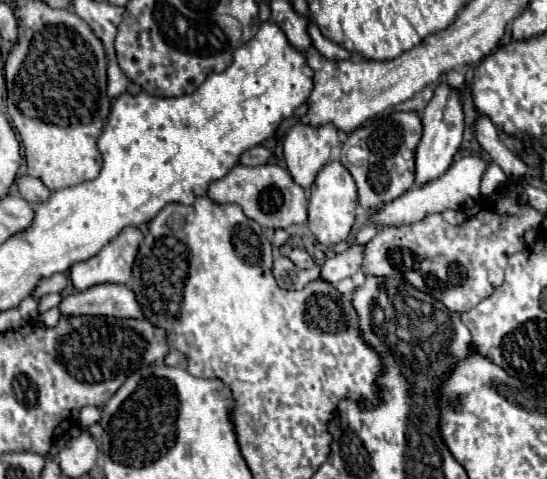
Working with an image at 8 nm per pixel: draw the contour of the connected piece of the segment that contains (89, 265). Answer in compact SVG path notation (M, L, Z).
M125 227L99 255L71 267L73 287L85 291L99 283L127 283L141 241L143 233L139 229Z

